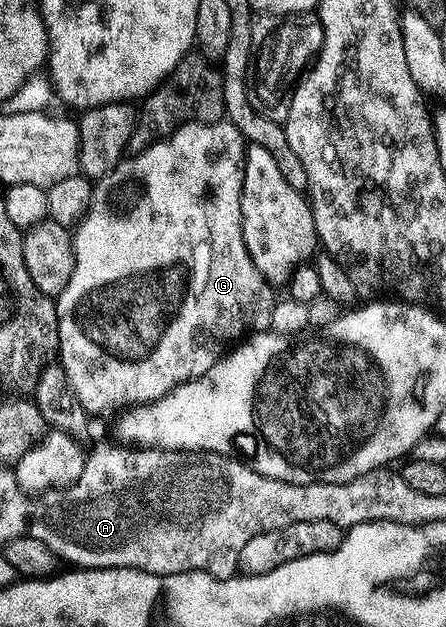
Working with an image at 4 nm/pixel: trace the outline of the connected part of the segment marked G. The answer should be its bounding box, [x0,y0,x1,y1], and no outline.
[54,123,278,417]

